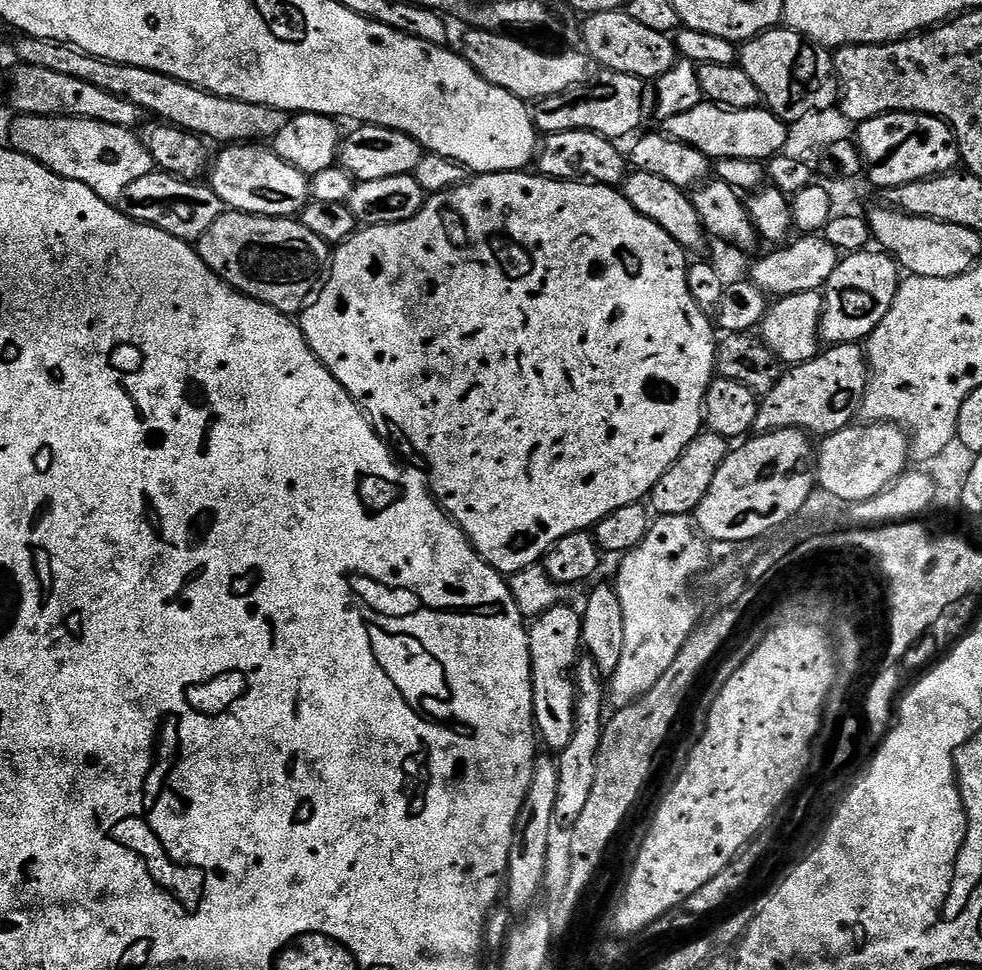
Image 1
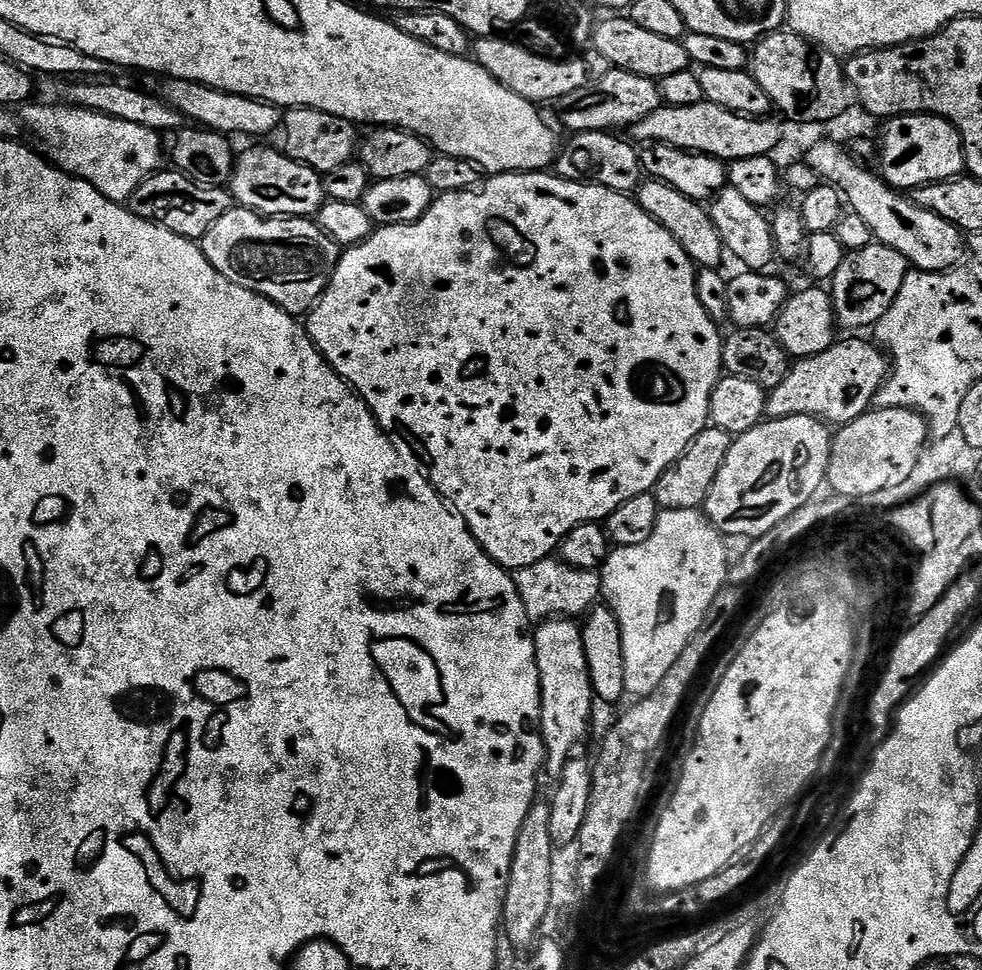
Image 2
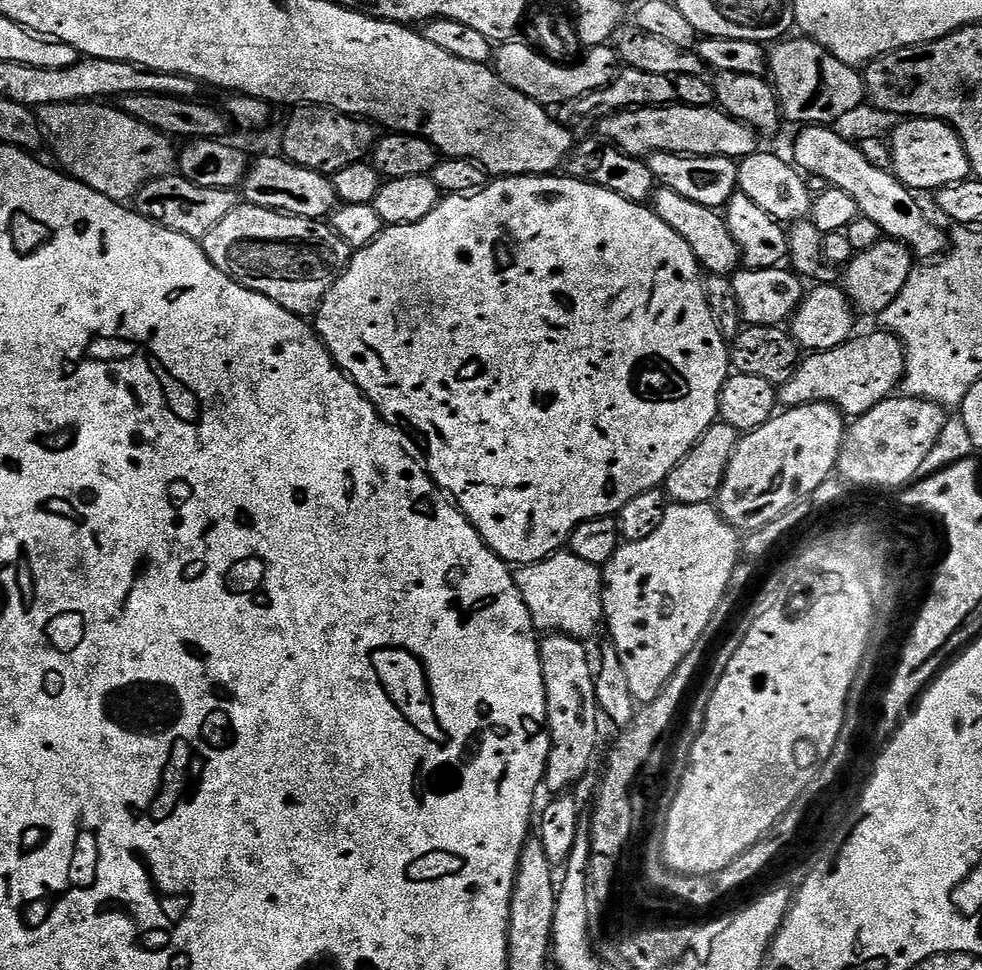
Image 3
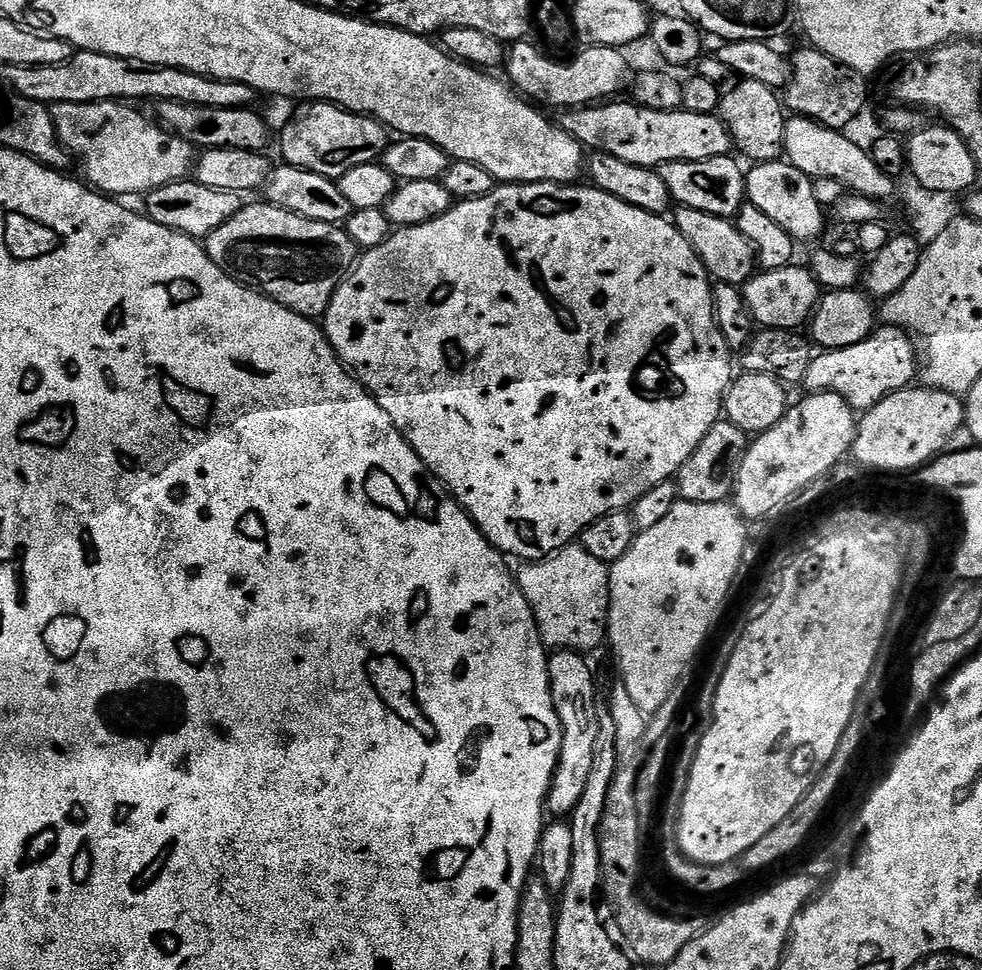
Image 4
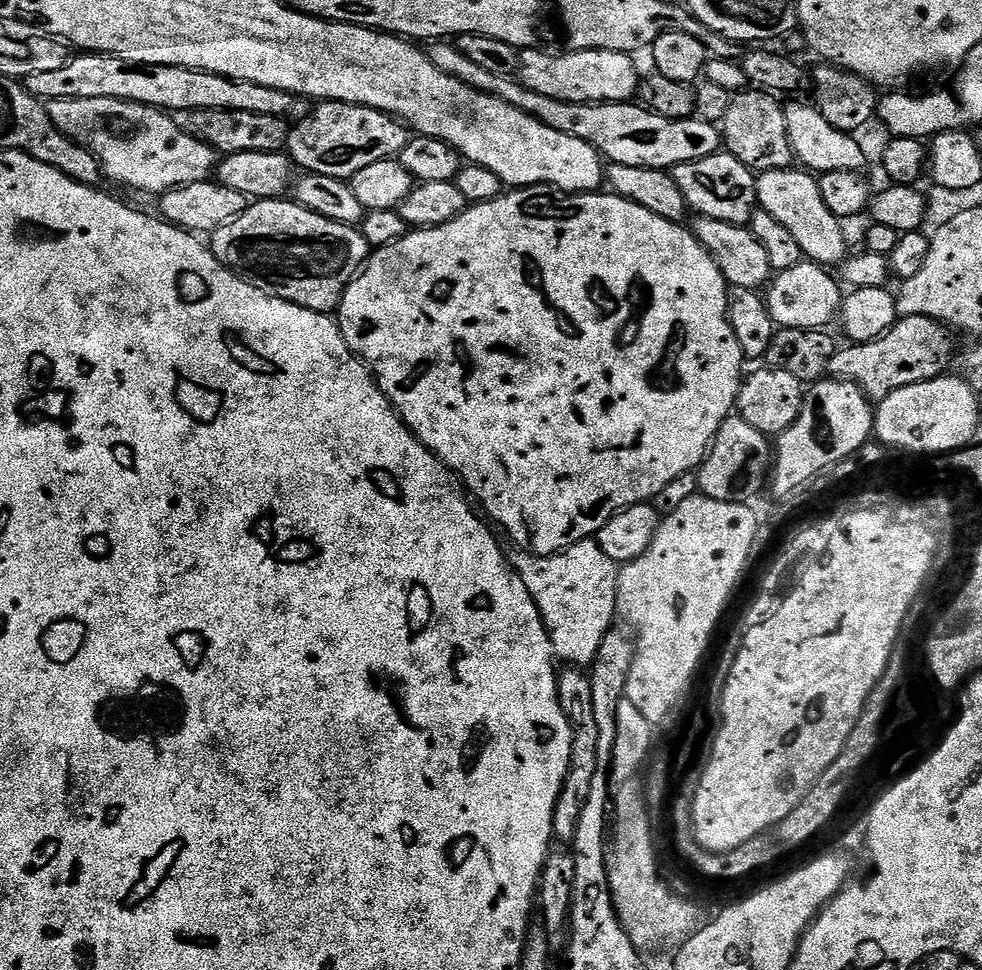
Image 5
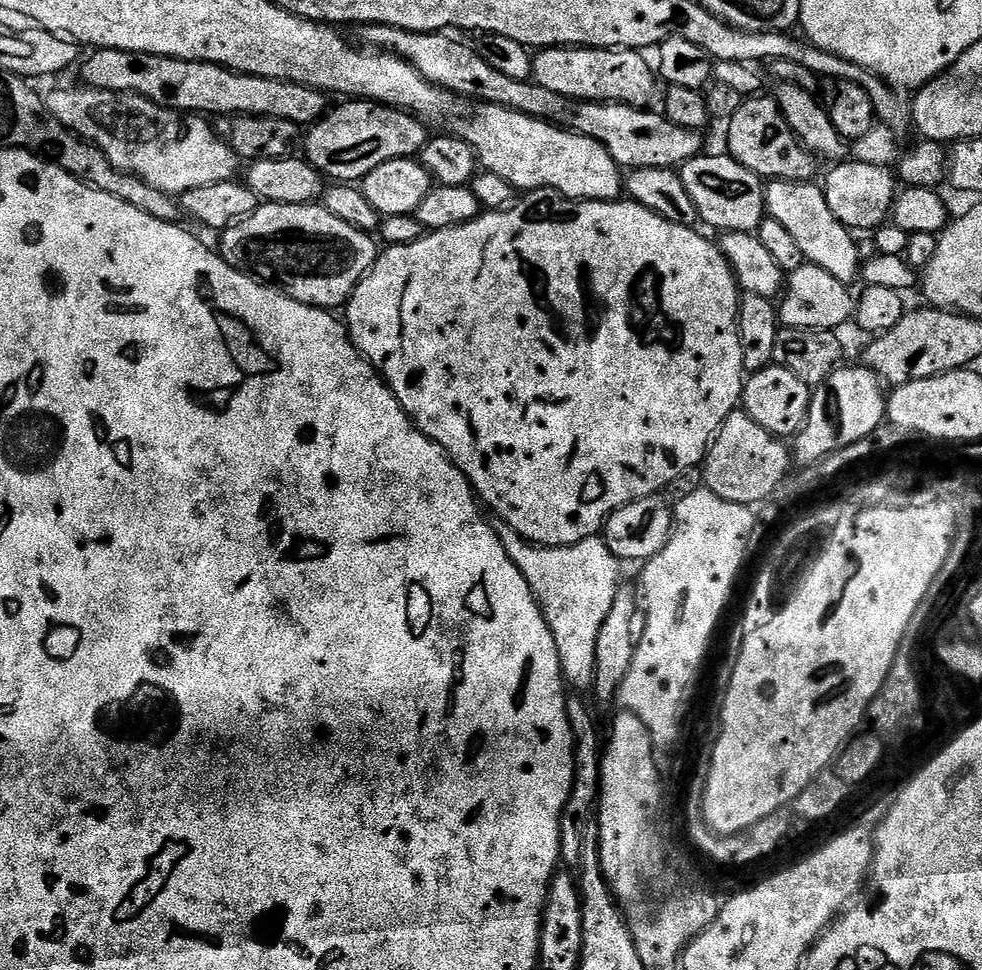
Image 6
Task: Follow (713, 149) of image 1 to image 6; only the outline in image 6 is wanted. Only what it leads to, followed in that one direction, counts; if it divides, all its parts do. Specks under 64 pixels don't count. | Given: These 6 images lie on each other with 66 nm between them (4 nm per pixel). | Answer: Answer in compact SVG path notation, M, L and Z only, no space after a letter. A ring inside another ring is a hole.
M377 24L359 25L355 32L355 39L365 49L390 52L398 58L407 60L429 82L437 84L439 88L457 92L459 96L482 100L485 104L501 104L503 108L513 108L516 112L526 114L535 120L544 120L556 128L564 128L568 132L577 132L579 136L594 138L616 159L621 169L675 169L705 151L704 140L700 137L703 135L699 131L678 126L659 111L648 112L652 110L631 104L579 100L566 94L558 94L555 90L546 90L546 86L531 79L506 78L506 74L498 74L498 70L494 70L490 62L483 60L473 45L471 48L470 45L455 40L452 37L455 35L442 32L418 34L410 30L398 30L398 26Z

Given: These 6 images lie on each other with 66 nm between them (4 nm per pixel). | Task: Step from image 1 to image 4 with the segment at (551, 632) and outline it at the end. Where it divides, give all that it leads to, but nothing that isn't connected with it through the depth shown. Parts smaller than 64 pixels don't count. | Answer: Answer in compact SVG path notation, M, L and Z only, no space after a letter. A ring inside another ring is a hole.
M556 650L548 657L548 677L550 678L550 694L556 707L558 718L562 722L562 750L560 761L556 767L556 773L552 779L552 788L548 791L546 812L552 818L568 818L578 806L582 794L586 790L586 782L590 782L590 770L594 770L594 754L598 746L598 734L600 723L598 714L601 705L596 704L596 676L592 668L587 664L585 657L575 650Z

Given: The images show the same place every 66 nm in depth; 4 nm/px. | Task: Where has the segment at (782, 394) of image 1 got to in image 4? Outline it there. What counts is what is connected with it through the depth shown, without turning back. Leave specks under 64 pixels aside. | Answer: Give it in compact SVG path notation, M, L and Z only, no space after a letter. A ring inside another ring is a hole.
M880 326L854 346L821 351L813 357L810 370L802 381L803 387L808 387L809 393L833 392L851 404L857 413L869 412L890 394L909 387L915 376L917 379L916 348L911 339L913 337L903 328Z

